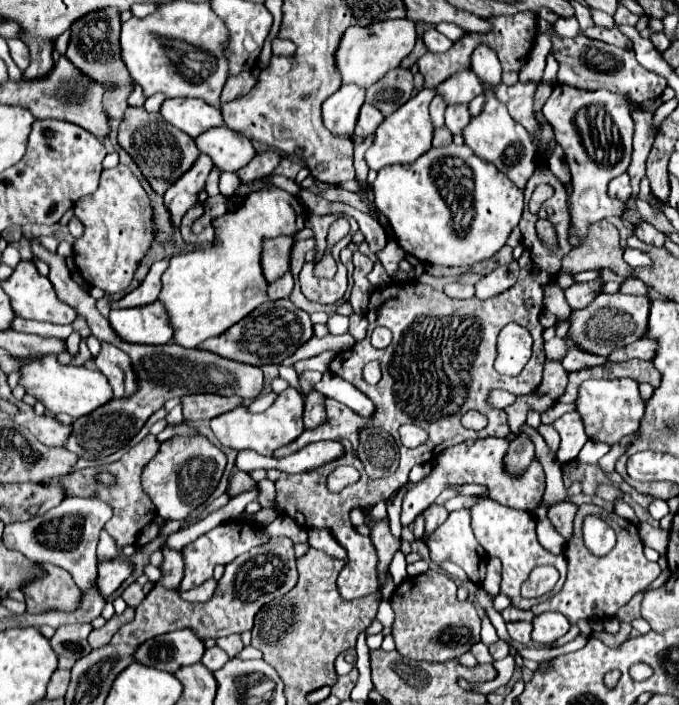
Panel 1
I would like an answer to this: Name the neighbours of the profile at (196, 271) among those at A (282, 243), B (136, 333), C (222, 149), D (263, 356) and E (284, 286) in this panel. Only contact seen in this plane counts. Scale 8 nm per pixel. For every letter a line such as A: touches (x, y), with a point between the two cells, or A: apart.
A: touches (261, 250)
B: touches (167, 318)
C: apart
D: touches (233, 324)
E: touches (266, 291)

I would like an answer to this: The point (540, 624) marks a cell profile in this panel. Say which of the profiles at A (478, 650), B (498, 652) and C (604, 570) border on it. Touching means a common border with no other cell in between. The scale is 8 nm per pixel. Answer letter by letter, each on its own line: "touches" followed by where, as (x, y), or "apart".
A: apart
B: apart
C: touches (558, 612)

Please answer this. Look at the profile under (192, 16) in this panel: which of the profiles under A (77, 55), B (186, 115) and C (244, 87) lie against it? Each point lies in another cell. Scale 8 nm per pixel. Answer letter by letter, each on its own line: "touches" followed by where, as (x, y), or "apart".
A: touches (121, 58)
B: touches (198, 98)
C: touches (222, 89)

